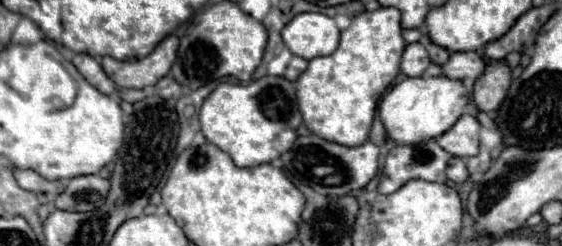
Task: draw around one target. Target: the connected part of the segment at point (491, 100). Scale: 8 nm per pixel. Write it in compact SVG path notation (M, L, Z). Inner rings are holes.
M487 62L485 72L477 78L473 88L475 104L483 112L493 112L499 108L499 102L503 102L507 90L511 84L511 68L507 62L491 64Z

